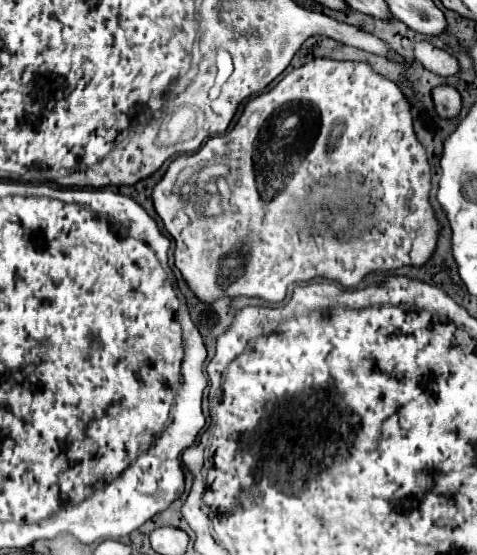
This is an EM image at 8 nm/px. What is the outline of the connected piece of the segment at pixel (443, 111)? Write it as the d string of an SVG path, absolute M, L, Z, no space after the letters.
M437 87L433 91L435 111L443 119L455 119L461 113L461 95L453 87Z

